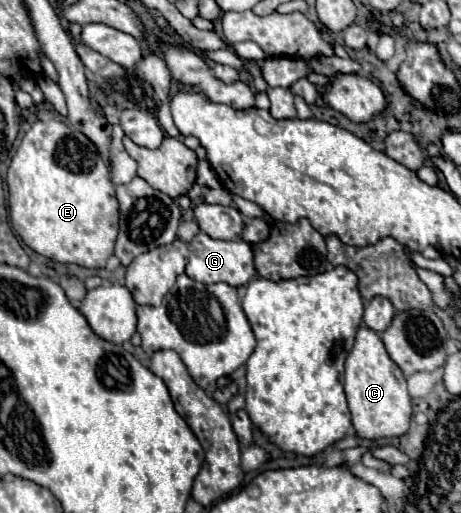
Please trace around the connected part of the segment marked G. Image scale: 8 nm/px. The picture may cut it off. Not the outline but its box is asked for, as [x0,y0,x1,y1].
[186,232,258,286]

